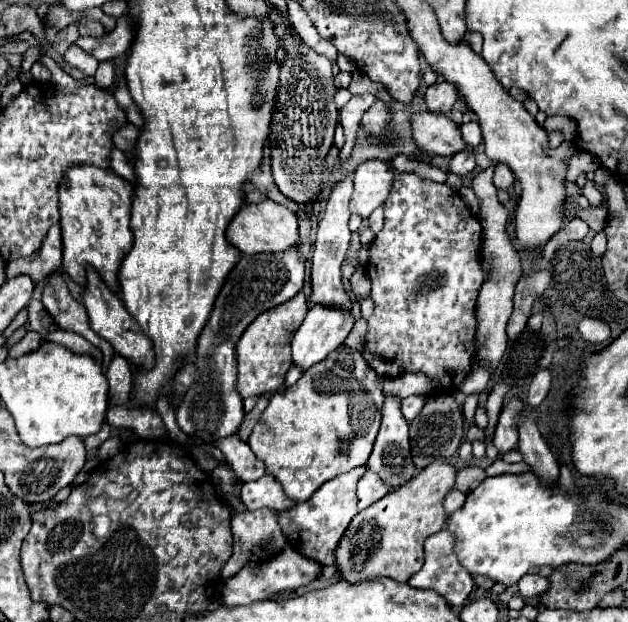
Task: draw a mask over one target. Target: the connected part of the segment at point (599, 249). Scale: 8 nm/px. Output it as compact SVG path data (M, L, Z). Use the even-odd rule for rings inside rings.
M604 231L596 233L591 241L591 251L593 255L601 258L606 251L606 246L607 238Z

